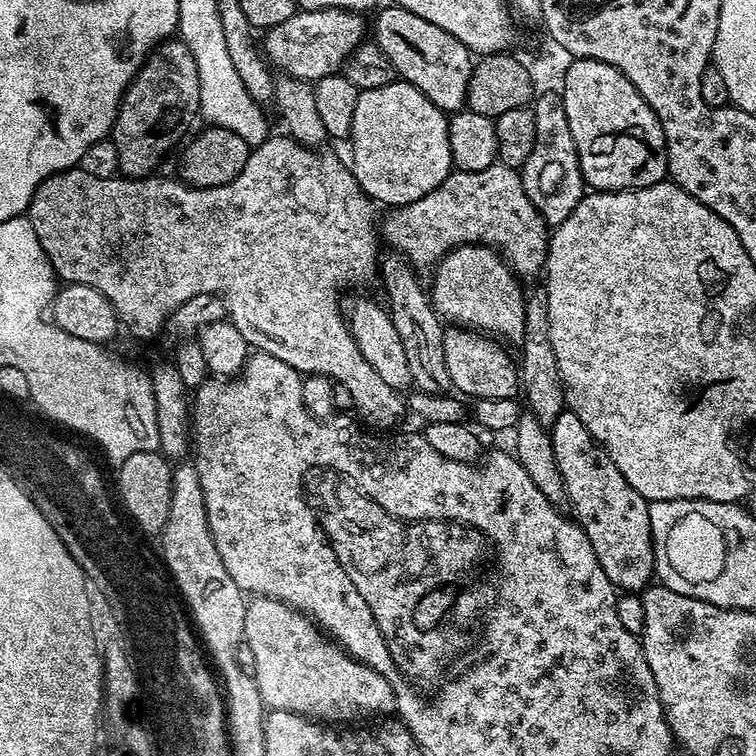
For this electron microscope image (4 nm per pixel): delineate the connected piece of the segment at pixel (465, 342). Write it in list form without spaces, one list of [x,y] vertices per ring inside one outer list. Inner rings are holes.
[[[448,326],[444,329],[442,350],[446,354],[446,370],[450,370],[450,382],[461,397],[472,396],[476,400],[486,398],[510,398],[520,387],[517,361],[504,348],[499,339],[467,326]]]

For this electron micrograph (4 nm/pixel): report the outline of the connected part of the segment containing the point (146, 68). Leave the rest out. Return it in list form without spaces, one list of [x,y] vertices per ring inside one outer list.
[[[169,38],[157,44],[124,92],[110,133],[110,144],[116,147],[119,175],[124,178],[153,175],[164,154],[189,135],[188,127],[192,119],[197,119],[199,110],[200,87],[194,56],[179,38]]]

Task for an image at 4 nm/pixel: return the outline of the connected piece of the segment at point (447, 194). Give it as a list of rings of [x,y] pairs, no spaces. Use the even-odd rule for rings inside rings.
[[[499,162],[477,172],[454,170],[438,187],[430,190],[430,194],[418,198],[418,202],[401,204],[389,212],[392,213],[384,220],[384,236],[392,247],[389,249],[395,250],[409,264],[420,270],[428,267],[431,269],[440,263],[446,253],[462,247],[463,244],[484,244],[488,248],[495,248],[520,278],[541,275],[544,261],[548,258],[549,225],[540,217],[530,198],[526,198],[519,171]]]

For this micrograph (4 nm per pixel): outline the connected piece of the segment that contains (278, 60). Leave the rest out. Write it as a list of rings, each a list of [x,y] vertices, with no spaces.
[[[341,8],[326,10],[298,10],[286,22],[267,29],[262,36],[262,52],[267,63],[285,76],[315,82],[335,76],[344,67],[344,60],[359,44],[365,43],[365,17],[358,12],[347,12]]]

